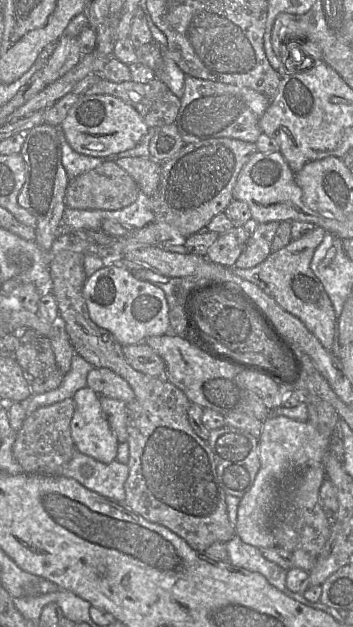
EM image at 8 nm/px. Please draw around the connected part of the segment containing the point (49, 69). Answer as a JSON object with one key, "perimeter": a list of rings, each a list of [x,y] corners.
{"perimeter":[[[60,37],[56,49],[42,68],[47,85],[61,78],[78,64],[82,57],[78,37]]]}

